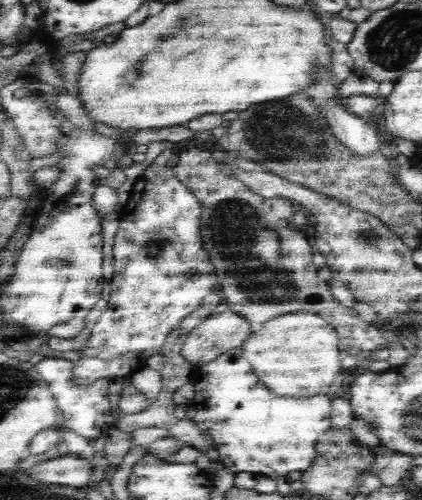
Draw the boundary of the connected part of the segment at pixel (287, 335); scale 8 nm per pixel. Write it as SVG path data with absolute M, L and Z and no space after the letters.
M285 314L273 318L271 322L265 322L261 330L252 332L241 348L242 356L251 364L257 380L281 398L325 394L325 388L331 386L341 372L335 330L315 314Z

